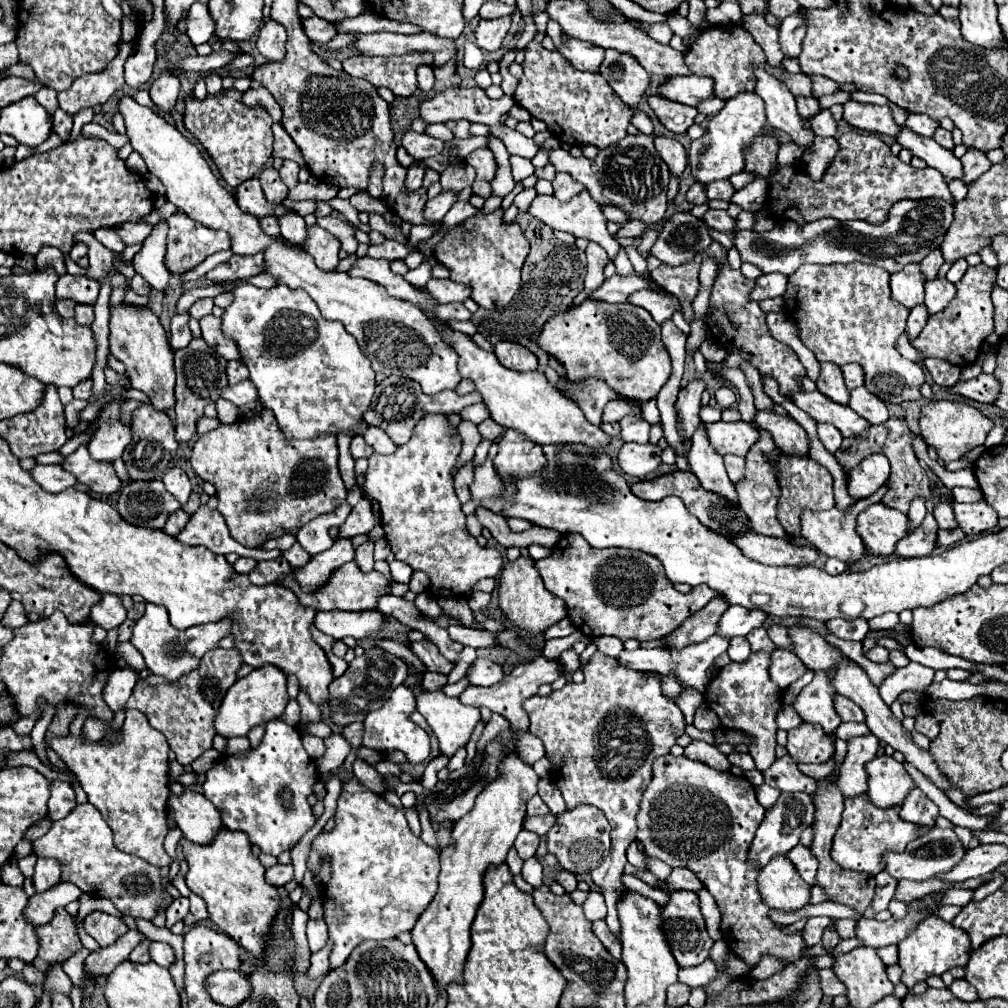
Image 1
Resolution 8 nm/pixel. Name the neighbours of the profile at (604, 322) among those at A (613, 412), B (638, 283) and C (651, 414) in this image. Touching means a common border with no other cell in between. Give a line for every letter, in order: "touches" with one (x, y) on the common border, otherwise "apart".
A: touches (634, 400)
B: touches (607, 301)
C: touches (648, 400)

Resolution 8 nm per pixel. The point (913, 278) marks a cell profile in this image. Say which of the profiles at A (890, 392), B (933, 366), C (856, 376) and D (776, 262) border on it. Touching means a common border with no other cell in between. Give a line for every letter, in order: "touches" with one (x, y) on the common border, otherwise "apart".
A: touches (892, 299)
B: apart
C: apart
D: touches (905, 266)

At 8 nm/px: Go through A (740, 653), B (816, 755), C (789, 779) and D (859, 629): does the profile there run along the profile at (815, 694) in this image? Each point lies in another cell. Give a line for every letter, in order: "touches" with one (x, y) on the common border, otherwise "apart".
A: apart
B: touches (818, 724)
C: apart
D: apart

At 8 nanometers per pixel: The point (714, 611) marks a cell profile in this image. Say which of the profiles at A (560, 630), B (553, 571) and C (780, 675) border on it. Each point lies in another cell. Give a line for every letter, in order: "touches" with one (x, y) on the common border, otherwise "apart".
A: apart
B: touches (691, 615)
C: apart

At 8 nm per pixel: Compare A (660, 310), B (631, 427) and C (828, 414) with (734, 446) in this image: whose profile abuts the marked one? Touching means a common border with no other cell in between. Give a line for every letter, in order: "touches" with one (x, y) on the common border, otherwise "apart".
A: apart
B: apart
C: apart

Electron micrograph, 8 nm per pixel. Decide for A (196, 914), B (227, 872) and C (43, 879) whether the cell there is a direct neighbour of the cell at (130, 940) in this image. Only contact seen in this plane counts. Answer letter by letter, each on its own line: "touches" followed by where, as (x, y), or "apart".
A: apart
B: apart
C: apart

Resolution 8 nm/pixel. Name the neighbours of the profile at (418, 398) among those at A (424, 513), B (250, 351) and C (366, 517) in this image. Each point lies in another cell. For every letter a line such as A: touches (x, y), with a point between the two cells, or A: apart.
A: touches (417, 423)
B: touches (368, 407)
C: apart

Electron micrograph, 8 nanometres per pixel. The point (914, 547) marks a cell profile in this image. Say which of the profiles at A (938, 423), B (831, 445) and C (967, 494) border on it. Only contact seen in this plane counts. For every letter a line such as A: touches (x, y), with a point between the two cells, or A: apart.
A: apart
B: apart
C: apart

